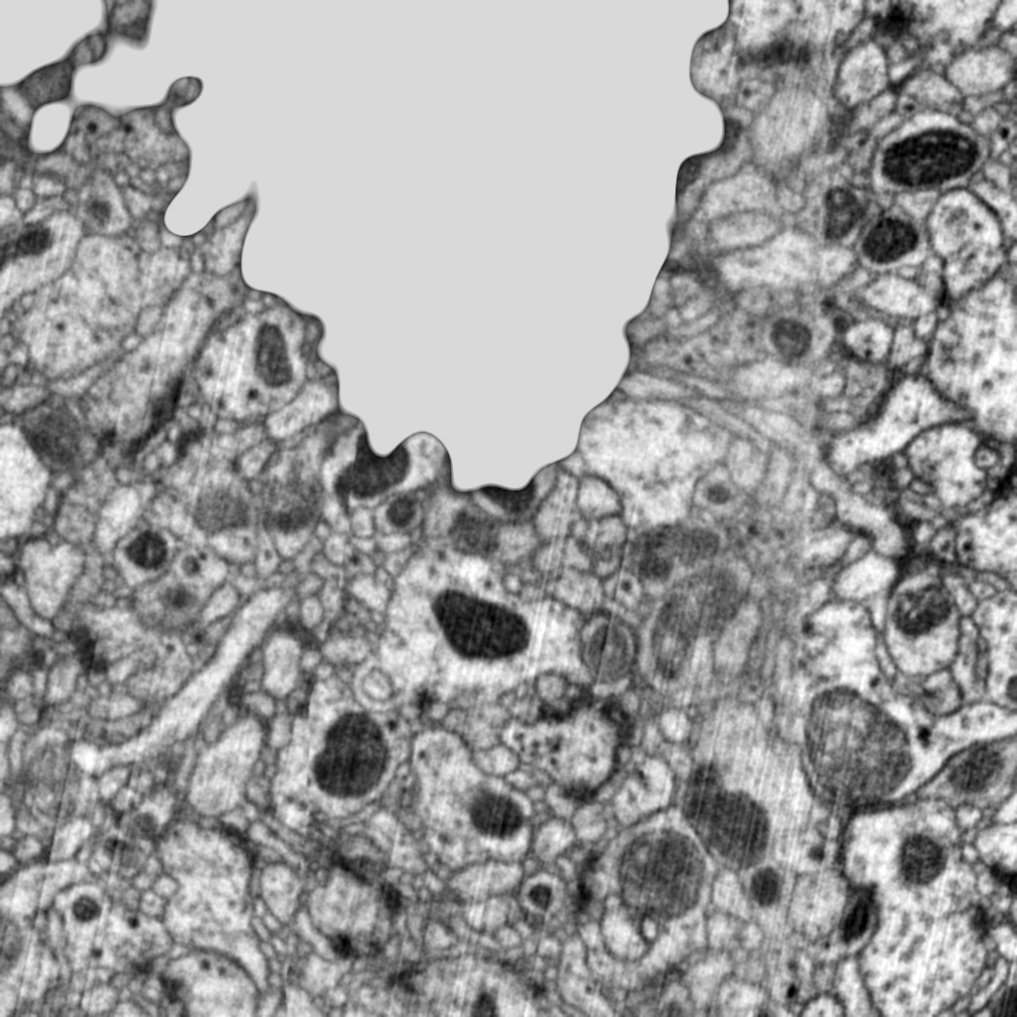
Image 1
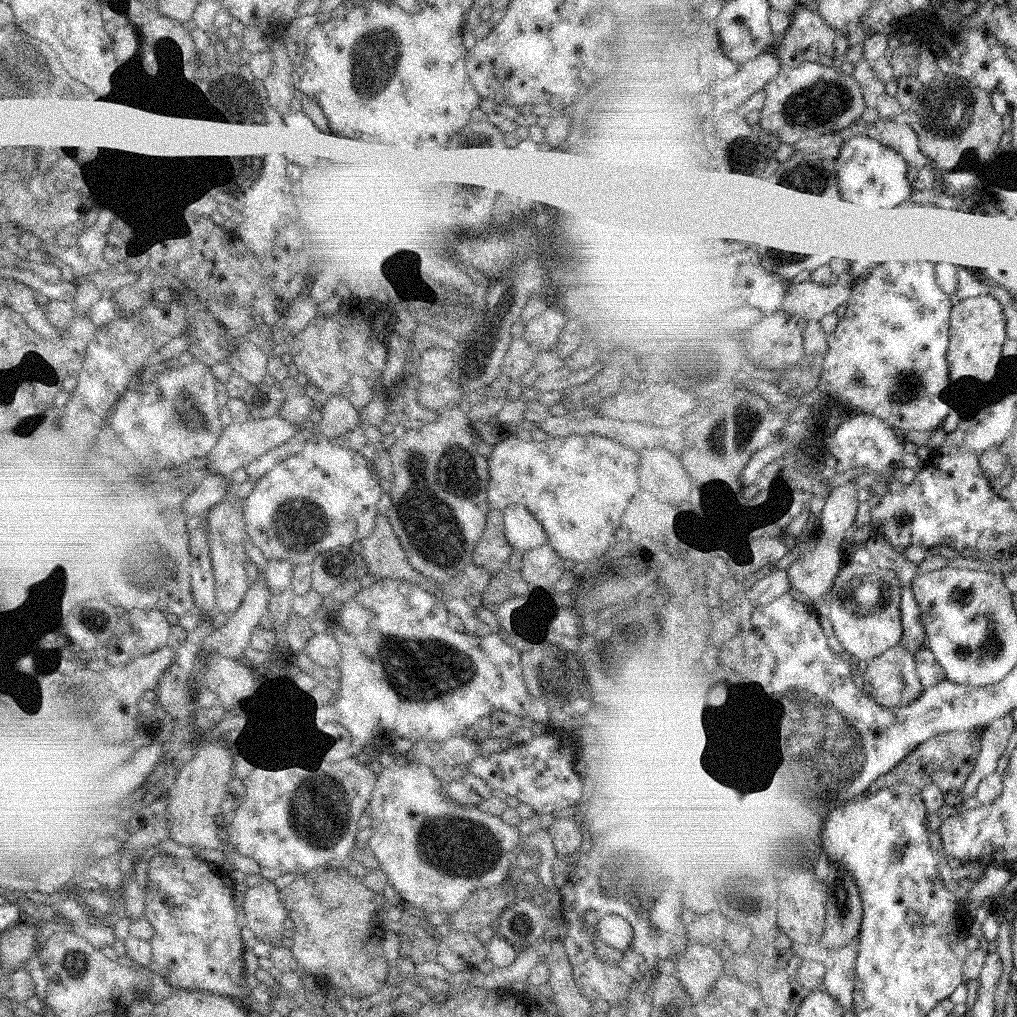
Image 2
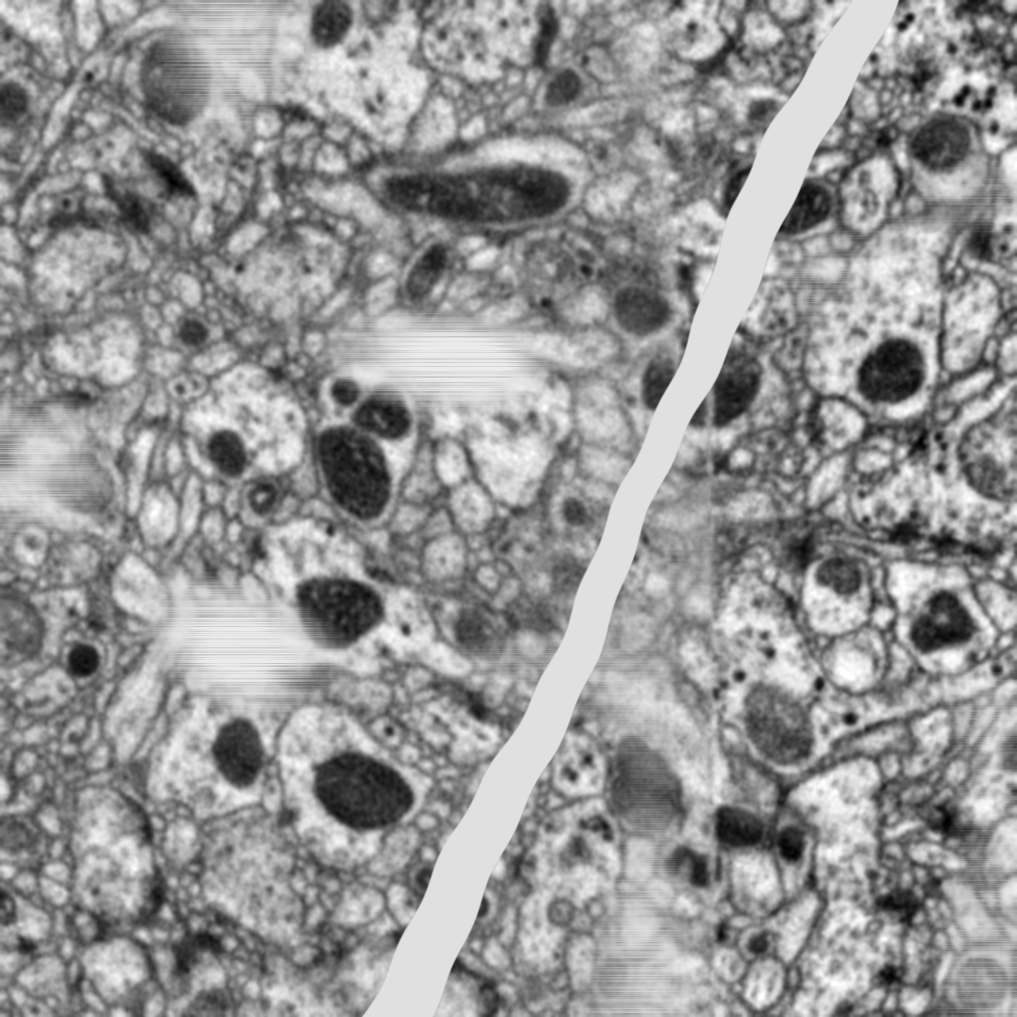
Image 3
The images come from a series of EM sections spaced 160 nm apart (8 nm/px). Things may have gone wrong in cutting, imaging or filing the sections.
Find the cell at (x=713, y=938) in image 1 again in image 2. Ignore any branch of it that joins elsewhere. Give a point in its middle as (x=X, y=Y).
(x=708, y=929)

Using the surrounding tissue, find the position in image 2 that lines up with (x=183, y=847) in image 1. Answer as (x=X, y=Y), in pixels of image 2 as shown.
(x=164, y=893)

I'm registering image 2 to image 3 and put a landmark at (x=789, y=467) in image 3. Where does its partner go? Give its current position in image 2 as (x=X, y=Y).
(x=812, y=485)

